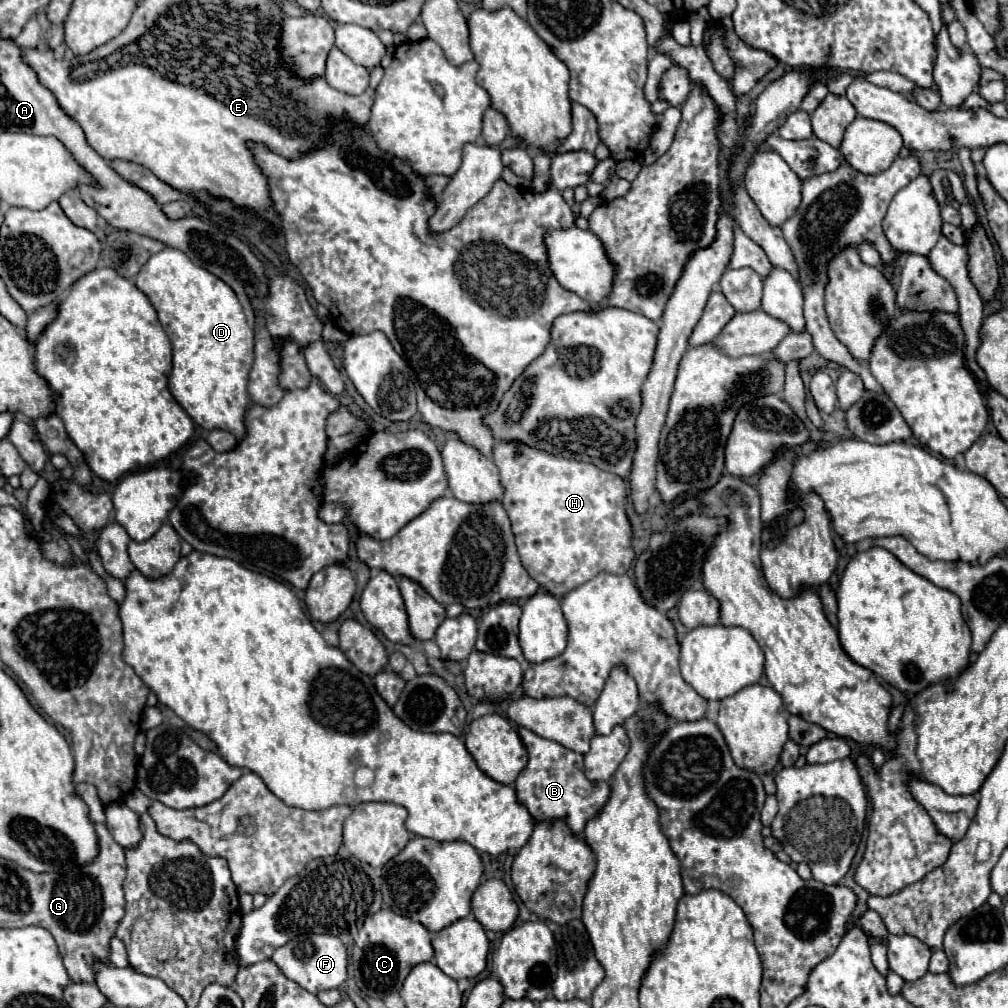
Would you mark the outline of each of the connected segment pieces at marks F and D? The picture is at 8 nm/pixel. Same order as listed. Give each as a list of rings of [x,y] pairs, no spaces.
[[[300,935],[296,939],[290,939],[284,947],[274,951],[272,961],[280,967],[280,971],[288,979],[296,981],[310,993],[318,993],[324,989],[338,989],[346,981],[348,953],[344,943],[334,935]]]
[[[164,247],[152,255],[138,271],[134,283],[150,299],[170,337],[174,369],[168,387],[174,399],[198,427],[230,431],[238,441],[244,439],[246,387],[254,363],[254,331],[232,287],[200,265],[194,265],[174,247]]]

